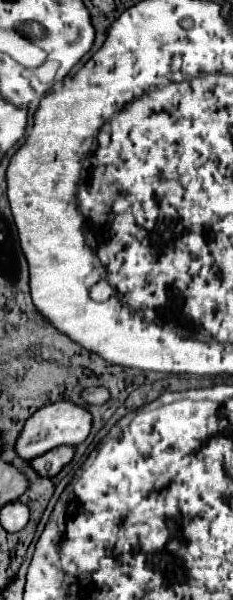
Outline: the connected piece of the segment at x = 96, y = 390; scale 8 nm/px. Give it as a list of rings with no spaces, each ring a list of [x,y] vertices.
[[[91,387],[87,389],[87,393],[83,393],[83,399],[91,405],[103,405],[111,399],[111,393],[107,387]]]

